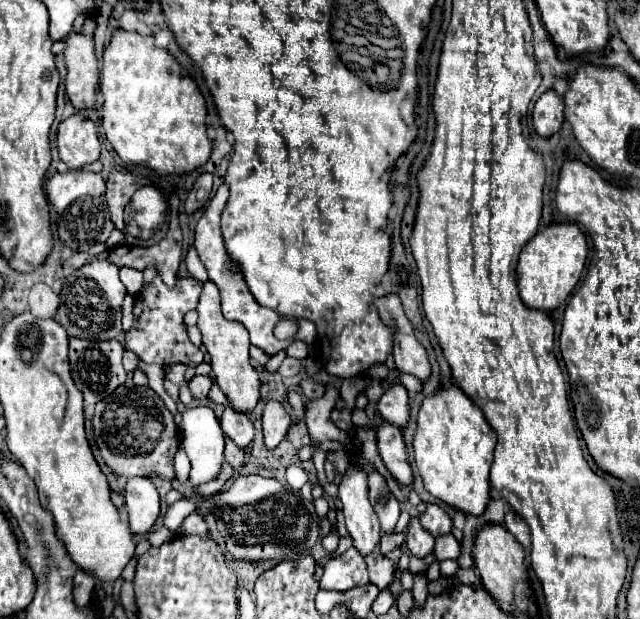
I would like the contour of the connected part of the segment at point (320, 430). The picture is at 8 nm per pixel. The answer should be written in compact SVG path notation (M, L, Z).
M327 385L327 392L323 398L319 400L309 400L305 404L305 412L307 412L307 428L309 428L309 434L311 438L315 438L317 442L325 442L325 440L339 440L339 438L345 438L347 434L337 428L329 414L331 410L335 408L337 400L341 398L339 390L333 388L333 386Z

